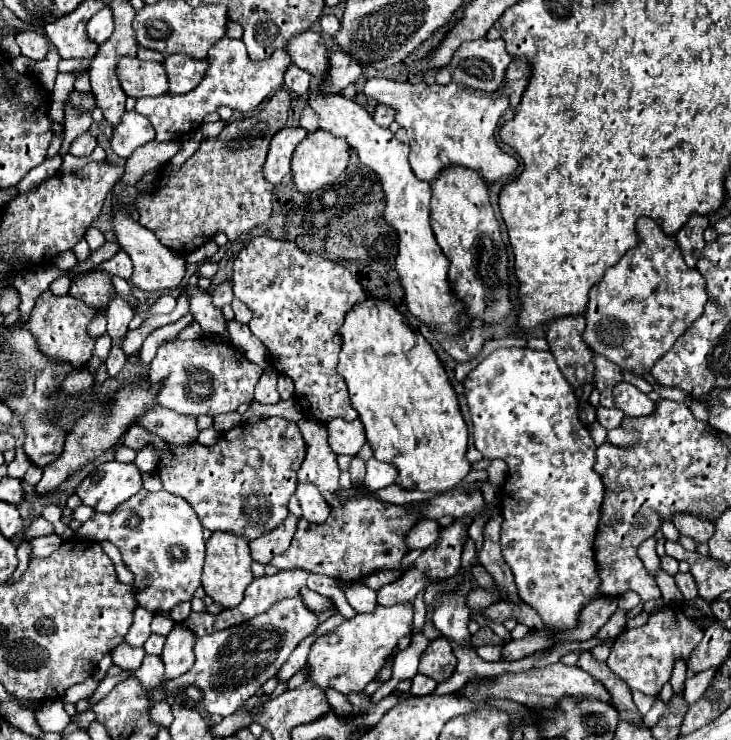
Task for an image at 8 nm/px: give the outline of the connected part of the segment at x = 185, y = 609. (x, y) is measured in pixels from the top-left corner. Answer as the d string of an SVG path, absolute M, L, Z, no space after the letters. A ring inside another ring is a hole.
M181 602L179 606L173 606L173 608L171 608L171 618L173 618L175 622L187 620L189 614L191 614L191 602Z

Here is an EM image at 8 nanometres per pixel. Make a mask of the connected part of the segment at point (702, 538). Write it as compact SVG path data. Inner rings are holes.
M679 514L679 518L675 518L673 524L683 536L693 538L697 544L707 542L715 532L715 526L711 522L703 522L701 518L691 518L687 514Z

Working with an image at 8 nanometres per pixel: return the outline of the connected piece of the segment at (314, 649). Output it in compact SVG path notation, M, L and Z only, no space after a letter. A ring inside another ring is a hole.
M403 602L399 606L381 606L377 604L369 614L357 614L351 620L345 620L341 626L331 630L329 634L315 640L311 646L307 664L311 666L309 680L319 684L323 690L329 686L349 694L351 690L363 690L383 666L383 658L387 658L397 642L405 636L411 636L413 628L413 604Z

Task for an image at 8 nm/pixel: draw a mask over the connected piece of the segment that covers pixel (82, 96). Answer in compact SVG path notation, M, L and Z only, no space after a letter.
M73 90L65 102L65 106L71 106L75 112L93 112L95 110L95 96L93 92L77 92Z

